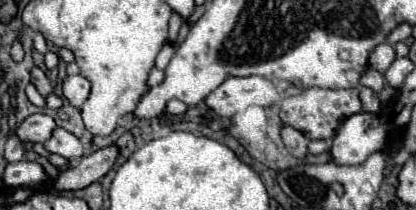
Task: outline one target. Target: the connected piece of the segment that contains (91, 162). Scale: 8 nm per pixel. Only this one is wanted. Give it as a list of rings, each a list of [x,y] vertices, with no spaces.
[[[108,145],[108,147],[102,147],[94,153],[90,153],[90,155],[84,155],[82,161],[76,163],[76,167],[68,167],[60,173],[60,177],[54,181],[54,187],[58,191],[84,189],[90,183],[100,181],[110,171],[116,157],[118,157],[116,145]]]

